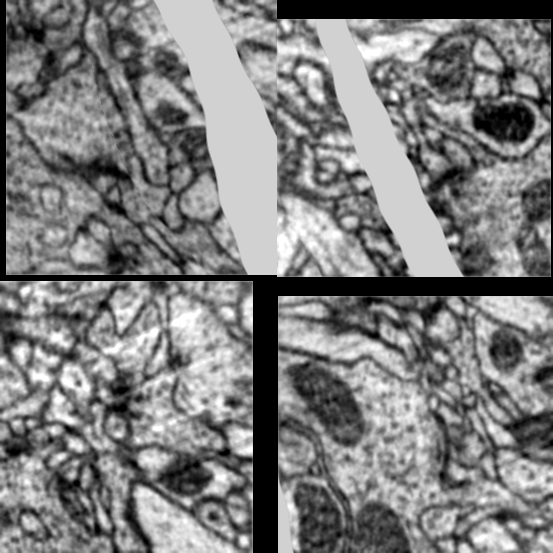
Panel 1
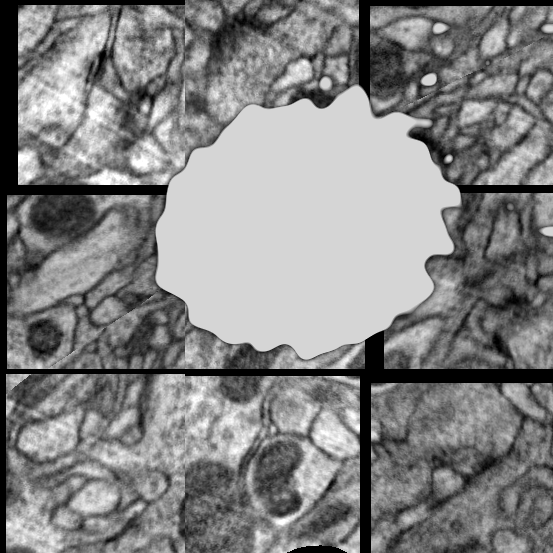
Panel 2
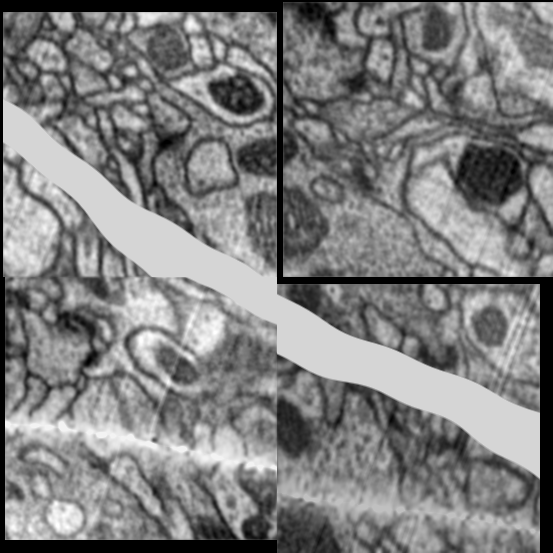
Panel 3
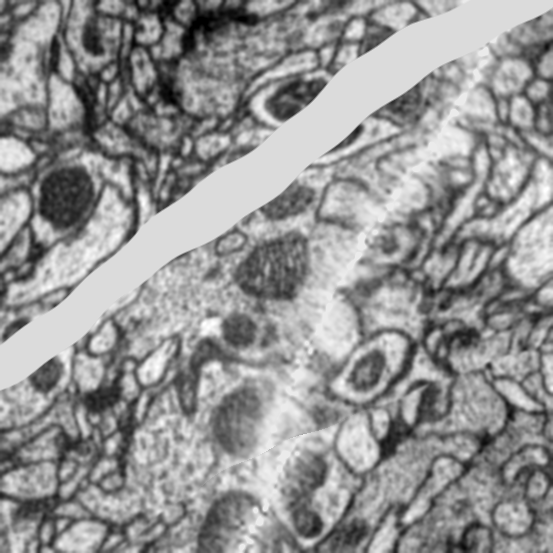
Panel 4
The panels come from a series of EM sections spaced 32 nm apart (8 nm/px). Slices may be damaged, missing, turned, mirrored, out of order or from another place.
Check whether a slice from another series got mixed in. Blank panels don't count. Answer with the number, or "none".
none

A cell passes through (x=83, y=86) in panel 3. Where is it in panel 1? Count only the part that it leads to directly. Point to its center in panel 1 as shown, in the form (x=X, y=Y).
(x=342, y=140)

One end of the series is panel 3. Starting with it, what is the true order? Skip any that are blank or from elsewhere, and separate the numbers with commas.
3, 4, 2, 1

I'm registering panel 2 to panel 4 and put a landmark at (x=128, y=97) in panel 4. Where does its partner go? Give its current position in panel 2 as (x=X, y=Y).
(x=175, y=113)

